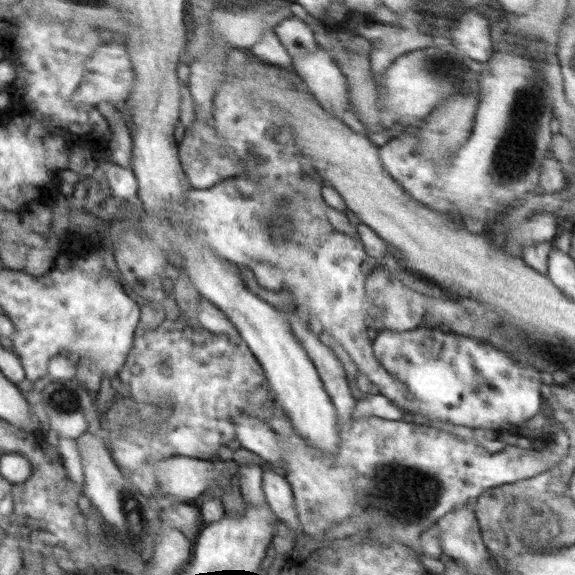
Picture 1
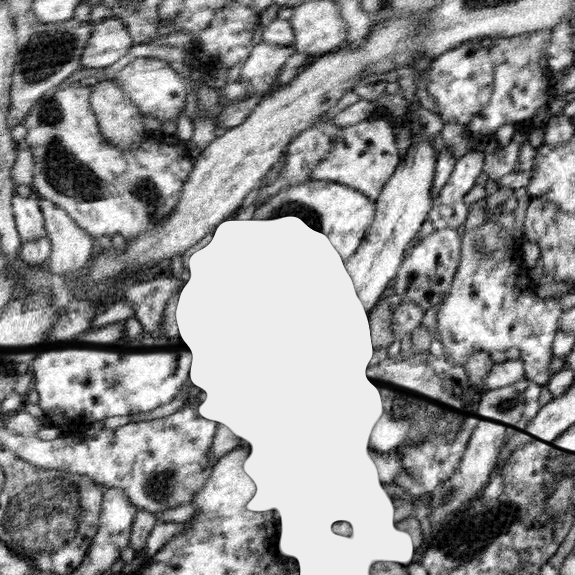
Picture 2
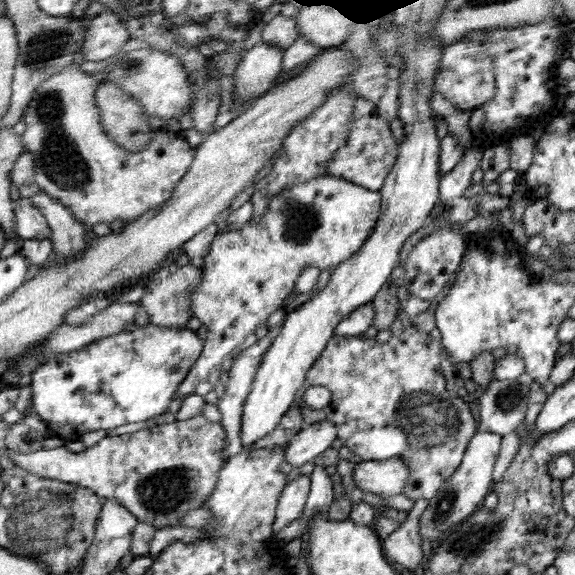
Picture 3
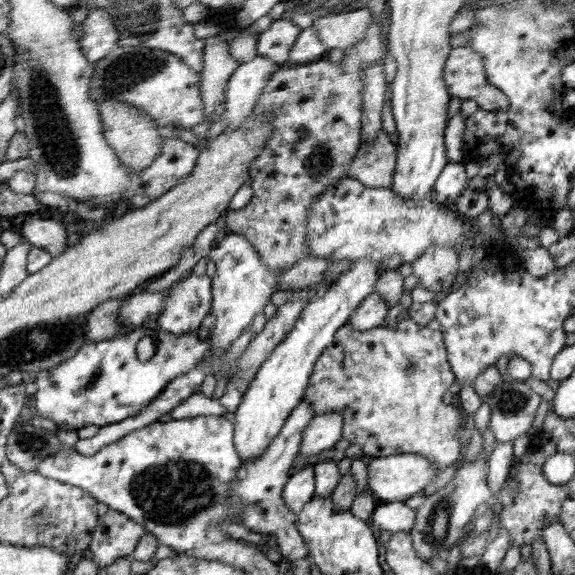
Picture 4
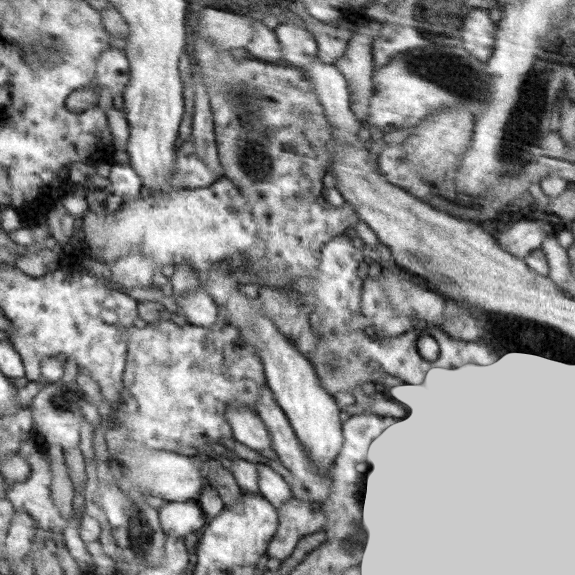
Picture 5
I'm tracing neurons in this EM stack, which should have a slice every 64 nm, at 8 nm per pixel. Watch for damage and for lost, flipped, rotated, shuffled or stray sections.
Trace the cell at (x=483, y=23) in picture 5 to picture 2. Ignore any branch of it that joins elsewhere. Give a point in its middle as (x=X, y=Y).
(x=110, y=40)

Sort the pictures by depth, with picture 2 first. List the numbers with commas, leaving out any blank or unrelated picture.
2, 3, 1, 4, 5

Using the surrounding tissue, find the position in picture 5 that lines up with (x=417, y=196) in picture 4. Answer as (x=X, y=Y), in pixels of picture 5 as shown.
(x=157, y=196)

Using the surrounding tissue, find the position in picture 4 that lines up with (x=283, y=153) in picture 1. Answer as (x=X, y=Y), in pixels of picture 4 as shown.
(x=291, y=153)

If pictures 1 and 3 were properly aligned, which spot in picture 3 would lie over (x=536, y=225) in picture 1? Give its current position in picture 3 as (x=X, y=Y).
(x=38, y=225)

